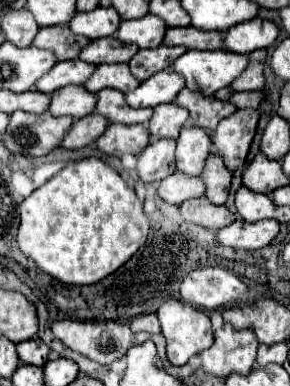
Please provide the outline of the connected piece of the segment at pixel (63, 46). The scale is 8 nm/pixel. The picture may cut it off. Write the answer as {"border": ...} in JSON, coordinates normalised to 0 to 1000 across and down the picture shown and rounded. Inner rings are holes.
{"border":[[[231,65],[217,70],[148,70],[121,101],[114,122],[128,127],[169,127],[190,137],[197,158],[231,158],[231,153],[266,153],[272,132],[307,111],[300,96],[252,91]]]}

